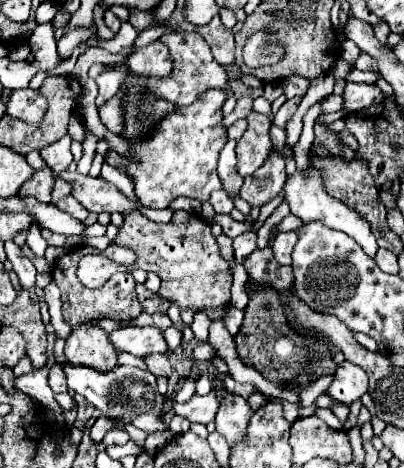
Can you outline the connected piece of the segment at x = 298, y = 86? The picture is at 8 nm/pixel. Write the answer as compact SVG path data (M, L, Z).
M294 75L283 80L282 82L284 94L287 99L300 96L303 97L310 85L310 81L304 77Z

